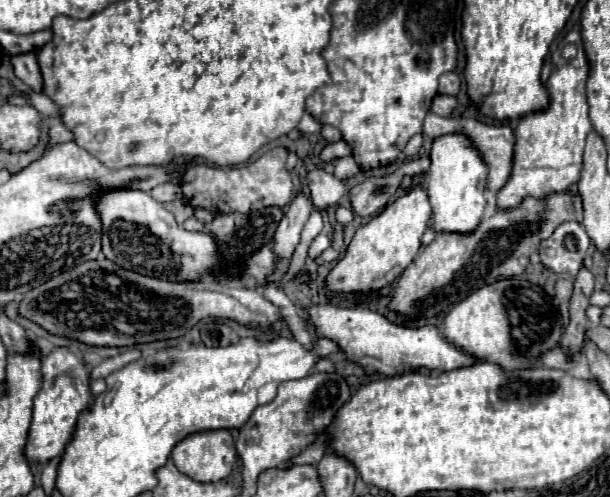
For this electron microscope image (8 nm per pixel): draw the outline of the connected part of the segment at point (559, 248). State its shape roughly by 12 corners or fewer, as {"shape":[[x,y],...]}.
{"shape":[[578,222],[560,224],[540,248],[552,272],[578,274],[590,238]]}

